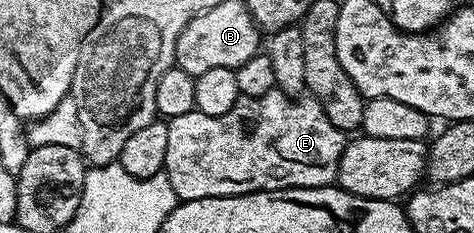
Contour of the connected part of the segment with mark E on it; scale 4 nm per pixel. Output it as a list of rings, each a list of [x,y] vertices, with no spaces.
[[[277,90],[259,96],[241,95],[228,114],[209,116],[195,110],[169,120],[164,171],[179,201],[275,192],[281,188],[328,188],[338,179],[340,158],[347,143],[347,133],[328,122],[320,102],[309,94],[294,99]]]

